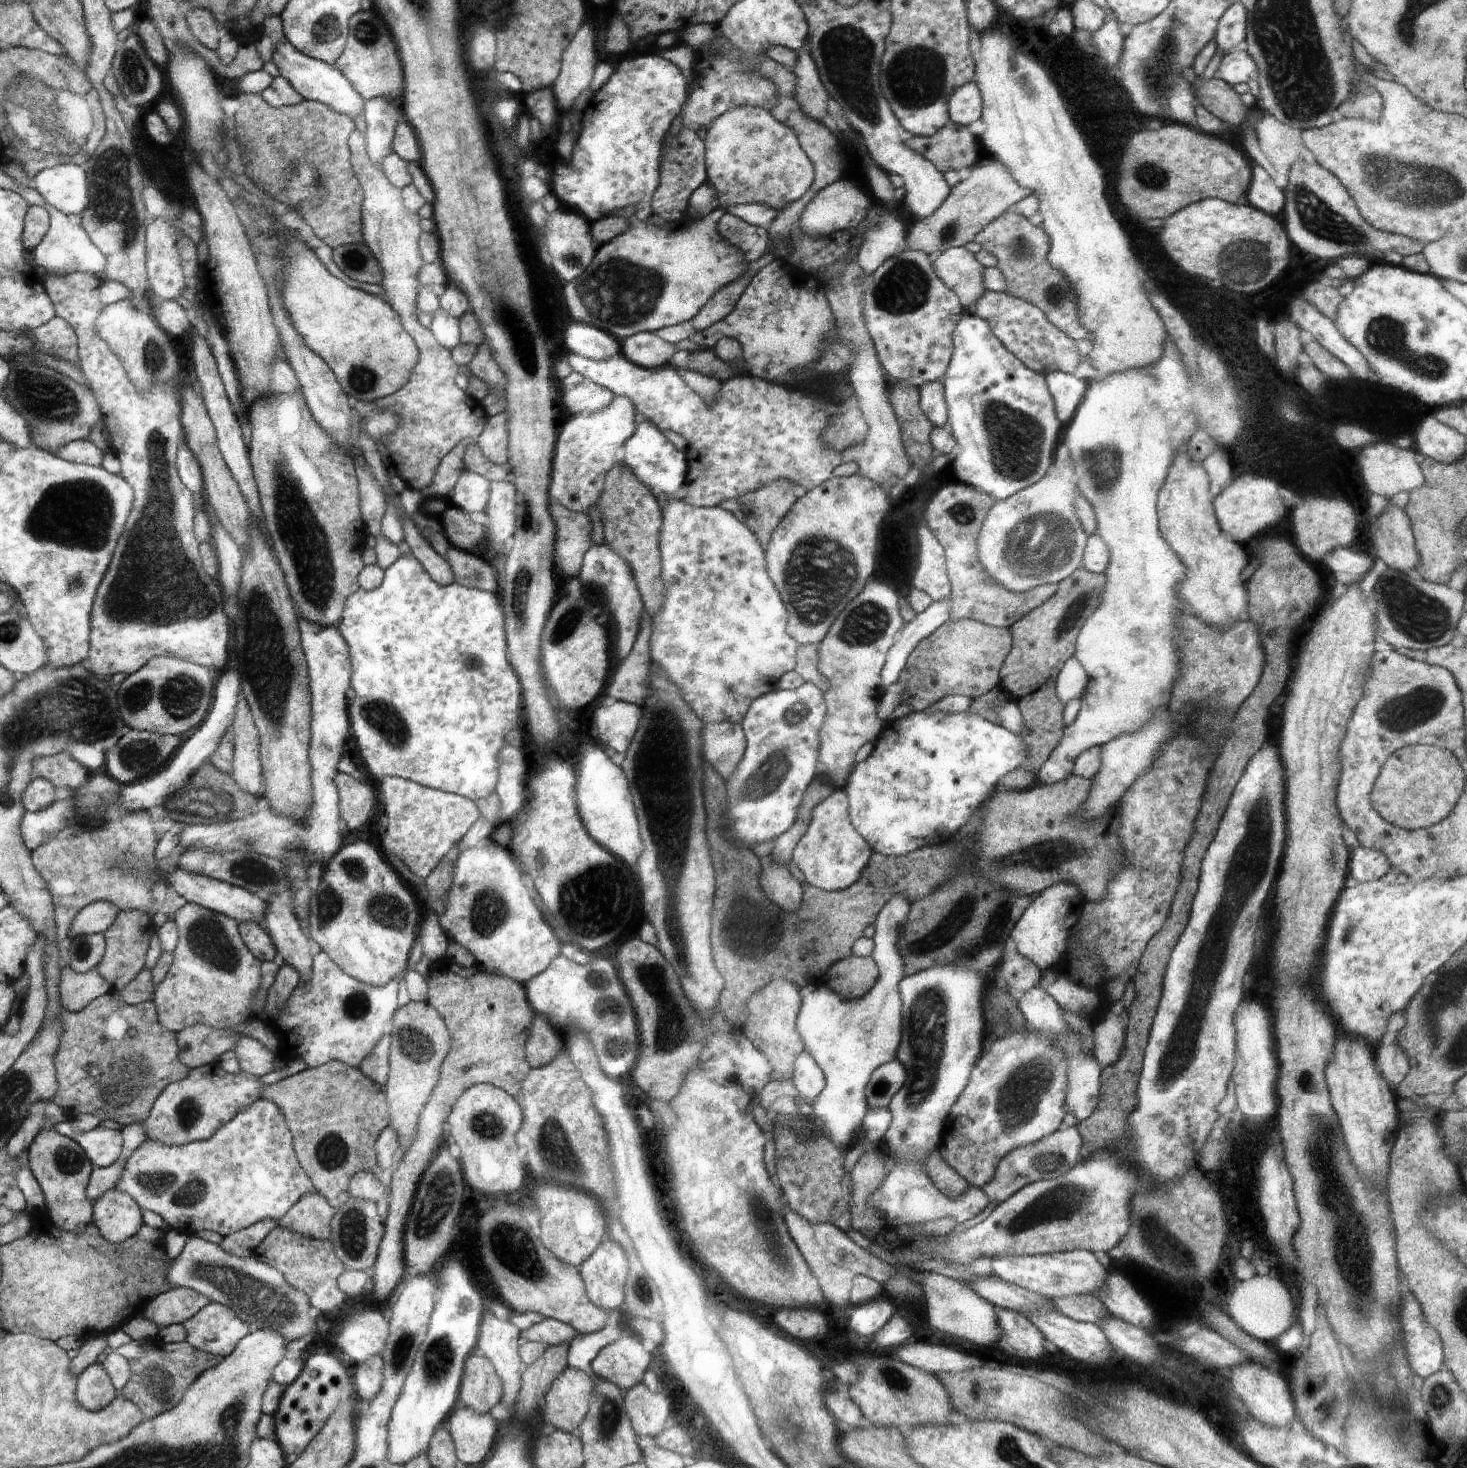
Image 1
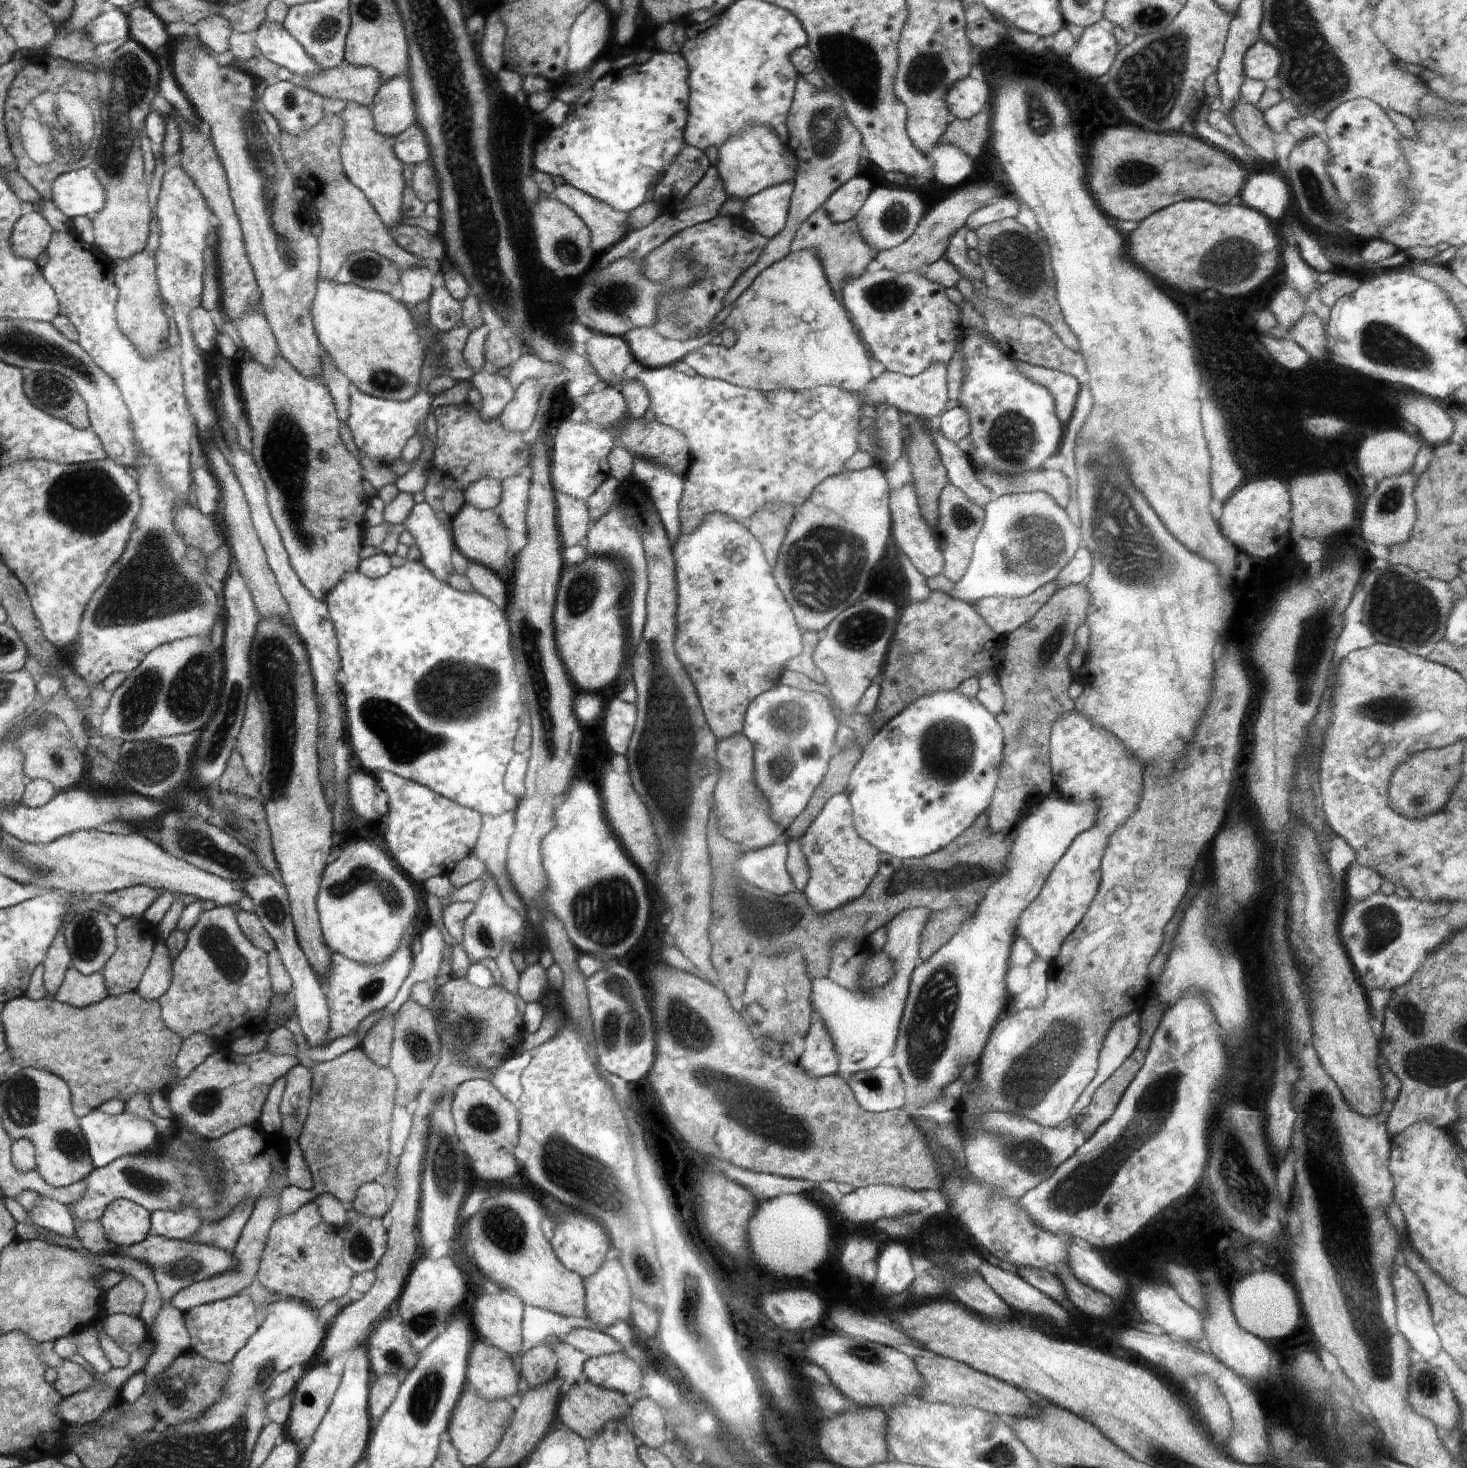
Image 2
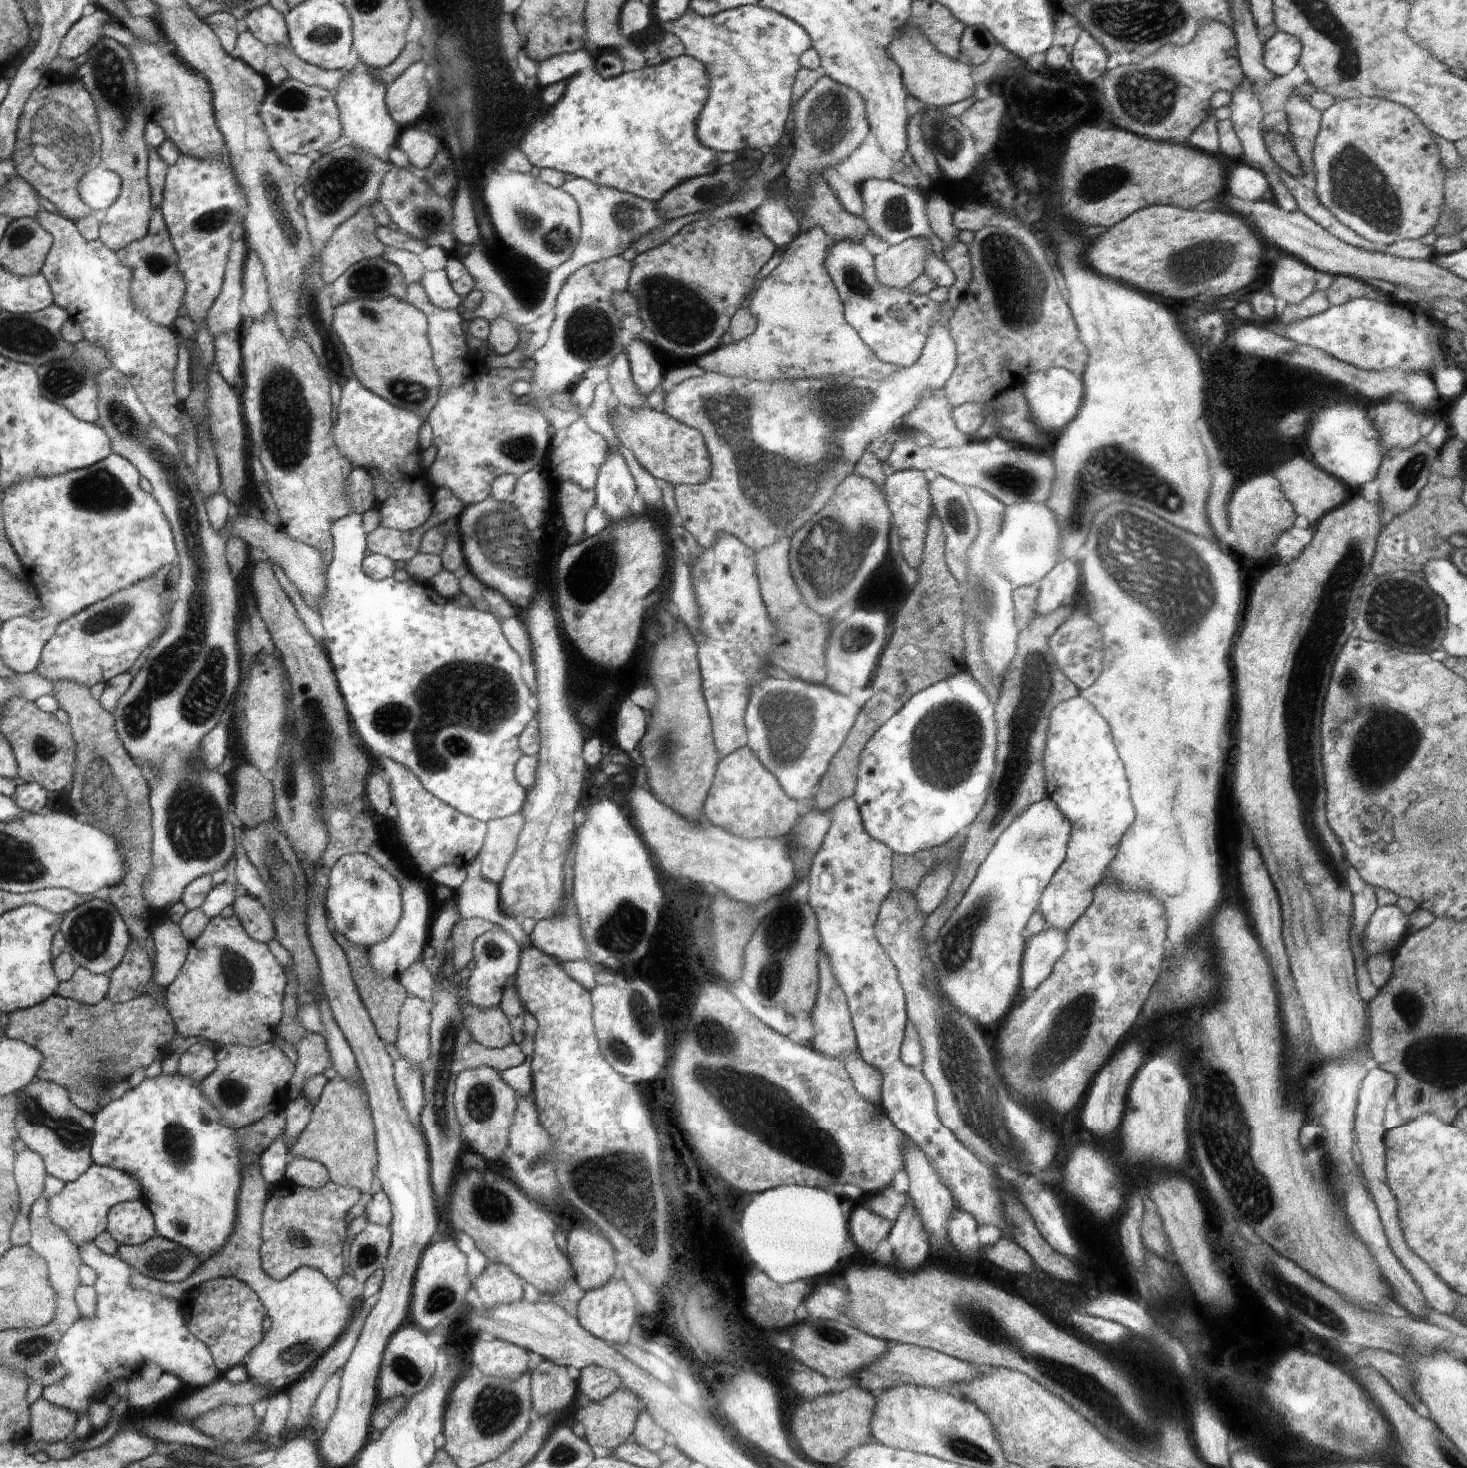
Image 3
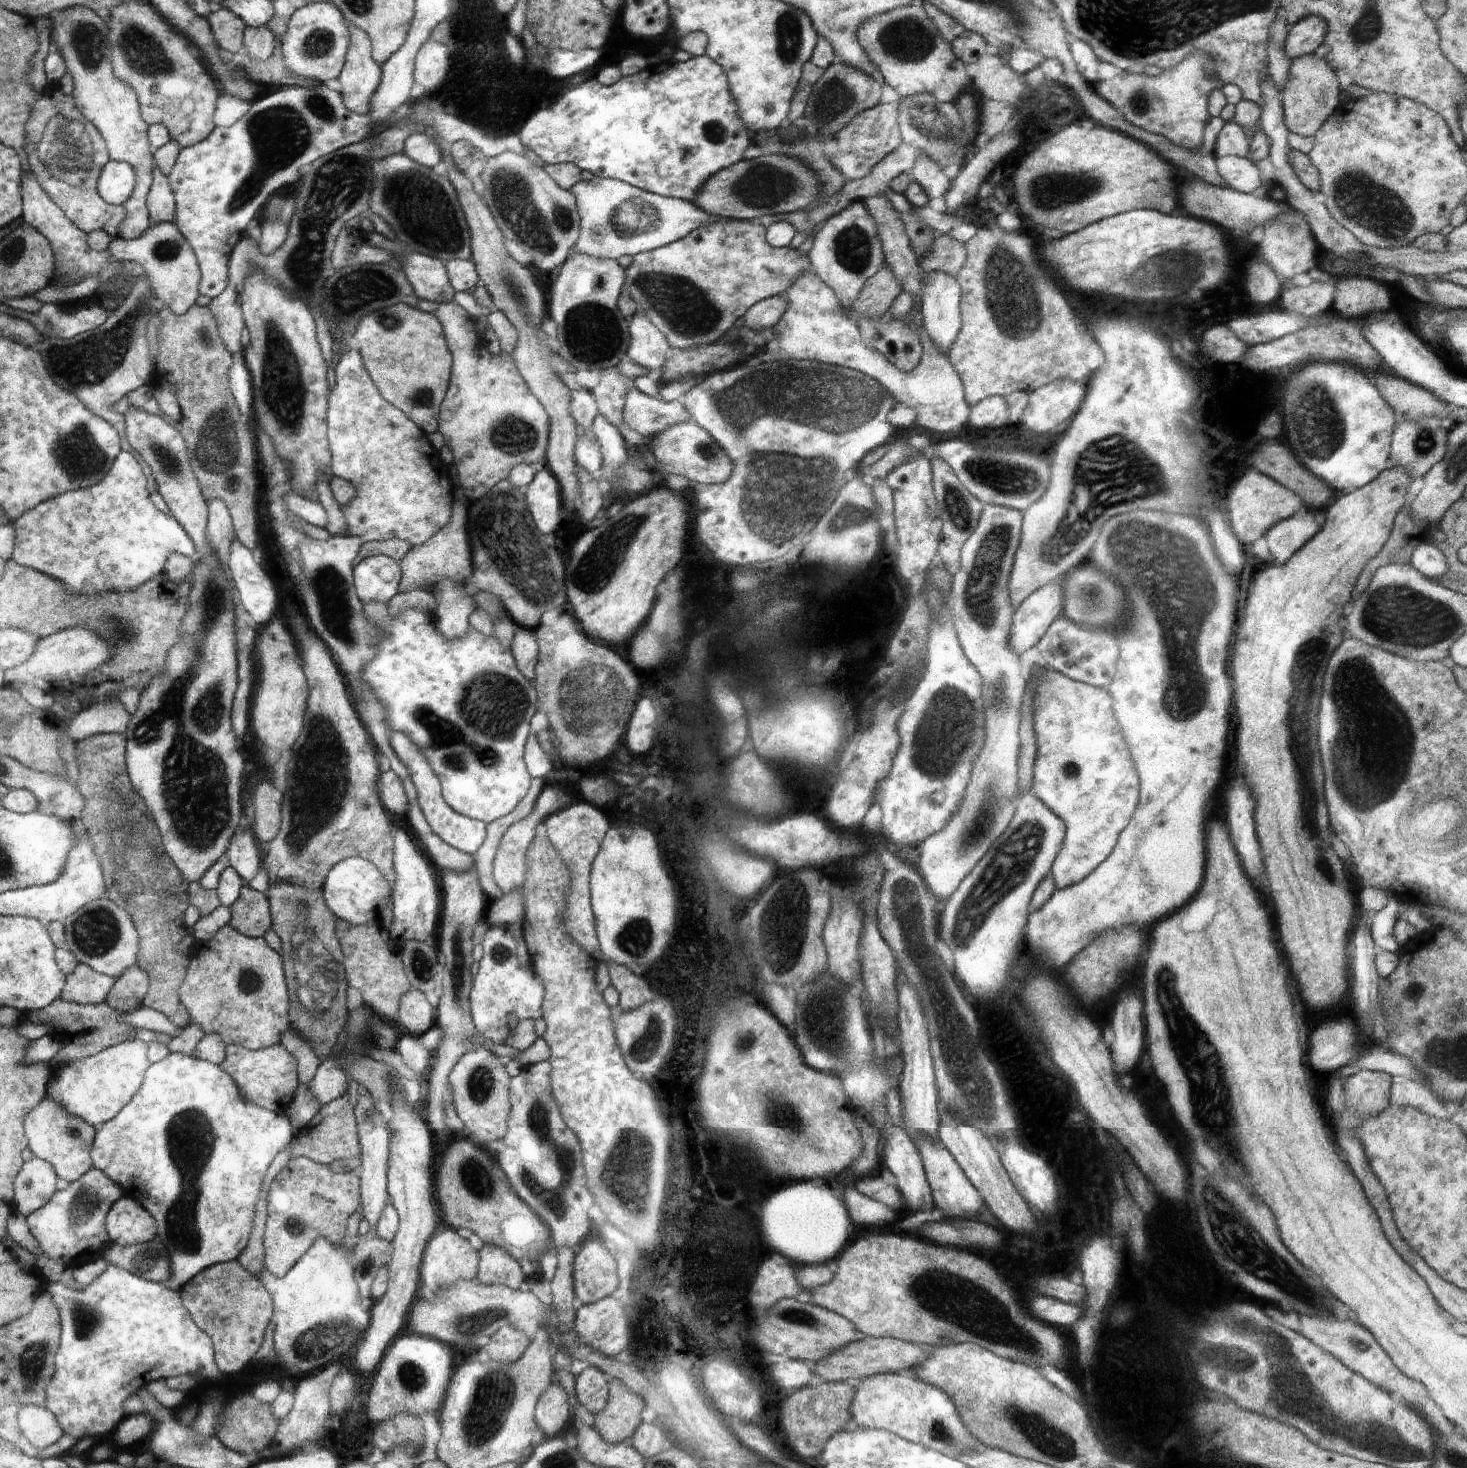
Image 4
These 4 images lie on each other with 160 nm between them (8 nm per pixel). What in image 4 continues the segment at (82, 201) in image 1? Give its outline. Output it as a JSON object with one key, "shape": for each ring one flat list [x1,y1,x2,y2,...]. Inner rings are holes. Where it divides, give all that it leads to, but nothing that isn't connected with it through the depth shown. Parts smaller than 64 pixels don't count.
{"shape":[[111,160,100,172,96,188,107,204,120,206,136,187,136,173,130,164]]}

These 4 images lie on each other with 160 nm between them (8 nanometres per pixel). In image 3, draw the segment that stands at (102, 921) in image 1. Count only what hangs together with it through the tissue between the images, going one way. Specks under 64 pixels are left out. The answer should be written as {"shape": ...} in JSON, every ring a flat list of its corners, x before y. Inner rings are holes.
{"shape":[[101,369,94,375,100,396,96,396,96,408,99,420,96,424,107,432,111,440,111,453,126,458,139,473,152,485,152,496,159,502,168,524,175,536,176,550,179,552,180,566,177,583,172,593,173,605,170,610,168,630,152,646,146,661,133,676,130,688,120,696,116,710,112,713,114,728,120,742,126,746,128,754,138,762,140,768,152,774,148,782,150,806,156,812,156,830,151,847,151,859,154,869,150,870,148,880,142,886,142,896,150,902,156,914,164,914,172,905,179,903,184,890,190,882,214,874,224,862,234,858,234,826,228,820,226,812,230,806,228,780,220,770,206,768,200,756,202,738,222,720,222,714,228,710,228,704,234,698,234,692,240,684,240,646,238,646,238,612,240,612,240,594,238,582,232,578,224,544,228,537,220,536,212,528,207,508,204,508,204,496,197,486,195,474,187,466,183,446,176,438,158,430,152,424,152,418,140,404,130,384,130,380,114,370]]}

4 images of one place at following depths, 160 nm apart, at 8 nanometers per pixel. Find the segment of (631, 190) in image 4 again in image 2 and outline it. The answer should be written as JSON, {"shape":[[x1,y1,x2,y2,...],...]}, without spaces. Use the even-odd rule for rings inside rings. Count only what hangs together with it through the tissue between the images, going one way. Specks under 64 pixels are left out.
{"shape":[[568,184,556,188,554,194,556,200,560,202,564,200,562,204,572,204,574,212,586,222,588,229,591,230,592,249,595,250,596,256,604,254,628,233,626,230,628,212,618,212]]}

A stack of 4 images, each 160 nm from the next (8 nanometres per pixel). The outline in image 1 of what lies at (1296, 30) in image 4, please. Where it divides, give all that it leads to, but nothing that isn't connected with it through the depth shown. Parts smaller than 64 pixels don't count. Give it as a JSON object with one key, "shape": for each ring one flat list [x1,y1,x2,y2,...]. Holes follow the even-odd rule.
{"shape":[[1242,46,1224,54,1215,74,1216,78,1233,86,1247,83,1258,74,1258,70,1256,62,1248,56,1248,52]]}

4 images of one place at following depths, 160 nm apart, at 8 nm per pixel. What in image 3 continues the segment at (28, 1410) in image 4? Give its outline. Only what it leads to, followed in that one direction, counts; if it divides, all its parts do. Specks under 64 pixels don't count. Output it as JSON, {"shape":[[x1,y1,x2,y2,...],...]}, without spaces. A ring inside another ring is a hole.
{"shape":[[43,1397,31,1405,30,1442,55,1444,73,1435,79,1415,68,1408,50,1404]]}

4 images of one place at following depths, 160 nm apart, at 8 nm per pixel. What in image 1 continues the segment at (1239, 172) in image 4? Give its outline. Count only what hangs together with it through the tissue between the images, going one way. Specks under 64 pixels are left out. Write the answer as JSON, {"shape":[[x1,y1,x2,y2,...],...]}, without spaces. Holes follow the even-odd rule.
{"shape":[[1254,161,1250,164,1252,182,1248,188,1247,205,1258,208,1266,214,1280,214,1284,208,1285,198,1283,192,1276,186,1268,172,1258,166]]}

